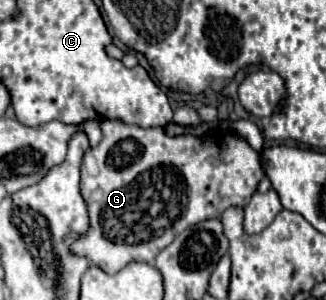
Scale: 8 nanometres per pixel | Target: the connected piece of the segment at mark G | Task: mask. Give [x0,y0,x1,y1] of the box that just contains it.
[71,118,265,274]

